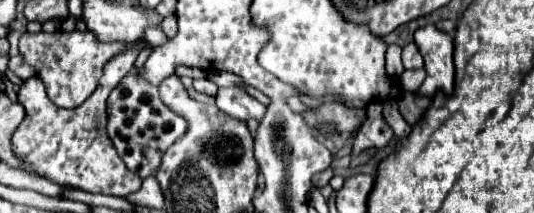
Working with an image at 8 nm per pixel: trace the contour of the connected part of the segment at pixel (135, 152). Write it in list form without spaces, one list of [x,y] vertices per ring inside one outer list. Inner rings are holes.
[[[139,73],[123,77],[107,99],[109,139],[113,141],[127,169],[137,173],[141,179],[157,173],[163,153],[173,145],[177,137],[185,133],[185,129],[187,129],[187,123],[161,101],[157,85],[151,85]]]

